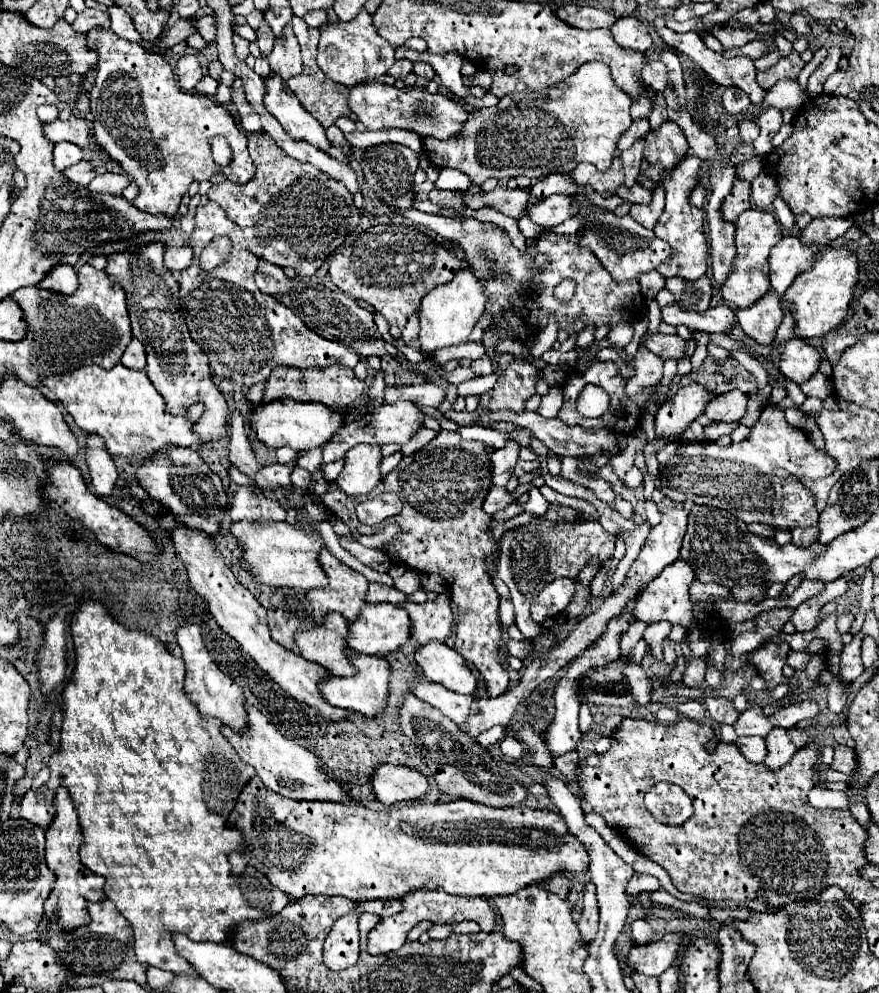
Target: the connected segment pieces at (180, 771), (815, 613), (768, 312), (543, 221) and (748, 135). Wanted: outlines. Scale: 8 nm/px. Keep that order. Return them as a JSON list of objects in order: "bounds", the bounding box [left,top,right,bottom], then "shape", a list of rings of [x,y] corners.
[{"bounds":[46,601,290,975],"shape":[[[84,601],[80,605],[80,609],[76,611],[76,615],[72,617],[72,637],[74,637],[74,649],[76,649],[76,669],[74,669],[70,683],[64,687],[64,725],[62,725],[62,733],[60,733],[62,745],[60,745],[60,751],[56,755],[52,755],[52,759],[48,763],[50,779],[48,779],[46,787],[56,789],[62,785],[68,789],[74,809],[78,811],[80,827],[82,827],[82,835],[84,835],[84,843],[80,847],[80,859],[90,871],[94,871],[106,879],[106,885],[104,885],[106,899],[112,901],[116,905],[116,911],[122,917],[126,917],[128,923],[132,925],[136,959],[144,965],[160,967],[164,971],[174,971],[176,975],[198,975],[194,971],[194,967],[188,965],[188,961],[184,961],[184,957],[180,957],[176,953],[174,939],[172,939],[176,933],[182,933],[182,935],[190,937],[192,941],[216,941],[222,945],[230,945],[236,923],[240,923],[244,919],[262,921],[264,917],[272,917],[272,915],[280,913],[290,903],[288,893],[270,885],[266,875],[262,871],[258,873],[258,869],[254,869],[252,865],[248,865],[240,875],[230,873],[228,855],[232,851],[244,853],[246,843],[244,843],[242,833],[236,827],[228,827],[226,819],[232,811],[230,809],[232,801],[238,799],[240,791],[254,777],[256,771],[252,769],[252,765],[248,765],[240,759],[236,749],[232,749],[230,741],[222,735],[224,725],[216,719],[204,719],[198,713],[198,709],[194,707],[194,703],[188,701],[188,697],[184,693],[184,661],[174,657],[156,637],[150,637],[150,635],[144,635],[142,631],[132,631],[132,629],[118,625],[110,617],[110,613],[106,613],[106,609],[94,601]]]},{"bounds":[792,598,824,631],"shape":[[[817,598],[806,599],[804,603],[800,603],[792,615],[792,623],[796,631],[812,631],[819,617],[820,608],[824,604],[824,601],[817,601]]]},{"bounds":[736,293,782,347],"shape":[[[768,293],[752,307],[738,309],[736,315],[744,333],[750,339],[754,339],[758,345],[768,347],[774,341],[774,335],[782,321],[780,297],[776,293]]]},{"bounds":[528,195,574,227],"shape":[[[550,195],[528,209],[528,217],[540,227],[556,227],[574,215],[572,199],[568,195]]]},{"bounds":[738,121,760,143],"shape":[[[744,121],[738,129],[740,129],[740,135],[742,135],[742,139],[744,139],[746,143],[752,143],[752,141],[758,137],[758,131],[760,131],[754,121]]]}]

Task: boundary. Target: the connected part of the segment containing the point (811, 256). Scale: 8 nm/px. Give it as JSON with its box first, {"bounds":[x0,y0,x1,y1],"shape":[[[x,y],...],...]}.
{"bounds":[770,237,816,297],"shape":[[[784,237],[770,251],[770,283],[776,293],[782,297],[792,281],[808,271],[816,263],[816,251],[802,245],[796,237]]]}

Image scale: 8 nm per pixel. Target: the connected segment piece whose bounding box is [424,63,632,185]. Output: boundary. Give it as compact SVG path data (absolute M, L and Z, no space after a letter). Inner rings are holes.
M586 63L574 75L558 83L546 97L536 93L516 93L502 97L496 107L484 107L472 111L470 119L462 129L462 137L454 137L450 141L438 141L432 137L424 139L424 153L428 159L444 169L452 167L470 177L474 185L482 185L486 179L510 179L518 175L526 175L530 179L544 179L546 175L560 173L568 175L576 167L576 163L592 163L600 171L608 171L612 157L618 151L618 141L622 133L632 125L630 117L632 99L614 83L610 69L604 63Z

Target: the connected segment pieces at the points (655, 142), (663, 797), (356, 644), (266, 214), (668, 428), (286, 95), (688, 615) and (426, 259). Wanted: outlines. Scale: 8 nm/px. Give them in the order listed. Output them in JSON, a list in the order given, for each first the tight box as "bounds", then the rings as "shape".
[{"bounds":[640,121,690,185],"shape":[[[674,121],[662,123],[658,129],[650,131],[644,141],[640,175],[656,185],[660,185],[662,175],[670,173],[690,151],[682,129]]]},{"bounds":[644,783,692,825],"shape":[[[672,783],[654,785],[646,793],[644,803],[648,811],[666,825],[682,825],[692,817],[690,797],[678,785]]]},{"bounds":[348,603,412,655],"shape":[[[380,603],[380,605],[364,605],[360,617],[350,623],[350,633],[348,633],[348,645],[352,649],[356,649],[358,653],[364,655],[390,655],[396,653],[408,639],[412,633],[412,621],[408,617],[408,613],[392,603]]]},{"bounds":[208,131,360,275],"shape":[[[264,131],[256,135],[248,135],[248,151],[256,167],[254,179],[250,179],[244,185],[230,183],[230,181],[212,185],[208,199],[216,201],[224,209],[228,219],[234,221],[240,229],[244,229],[244,237],[250,253],[270,261],[272,265],[292,267],[298,275],[314,275],[316,269],[324,263],[324,259],[332,255],[340,245],[344,245],[348,235],[360,223],[360,211],[356,209],[352,195],[346,191],[342,183],[330,179],[328,175],[318,171],[314,165],[296,161],[290,155],[286,155],[276,145],[276,141]]]},{"bounds":[654,383,710,437],"shape":[[[696,383],[678,389],[678,393],[672,399],[668,399],[656,413],[654,421],[656,435],[658,437],[682,435],[688,429],[688,425],[704,413],[708,401],[710,393]]]},{"bounds":[264,77,332,151],"shape":[[[268,77],[266,87],[268,93],[264,97],[264,107],[278,119],[288,135],[298,141],[308,141],[322,151],[332,147],[326,137],[326,129],[308,111],[302,109],[296,95],[280,81],[280,77]]]},{"bounds":[632,559,694,627],"shape":[[[678,559],[672,565],[664,567],[664,571],[656,579],[652,579],[644,591],[640,591],[636,595],[634,609],[632,609],[634,619],[646,621],[646,623],[668,619],[672,623],[680,623],[680,625],[688,627],[692,623],[692,603],[688,599],[688,587],[692,581],[694,581],[694,573],[684,559]]]},{"bounds":[328,225,460,341],"shape":[[[380,225],[360,233],[352,245],[334,255],[328,275],[340,291],[354,299],[366,301],[376,311],[380,311],[388,319],[392,339],[398,341],[408,317],[418,309],[422,297],[434,287],[452,281],[460,265],[460,259],[448,253],[448,249],[414,227]]]}]

